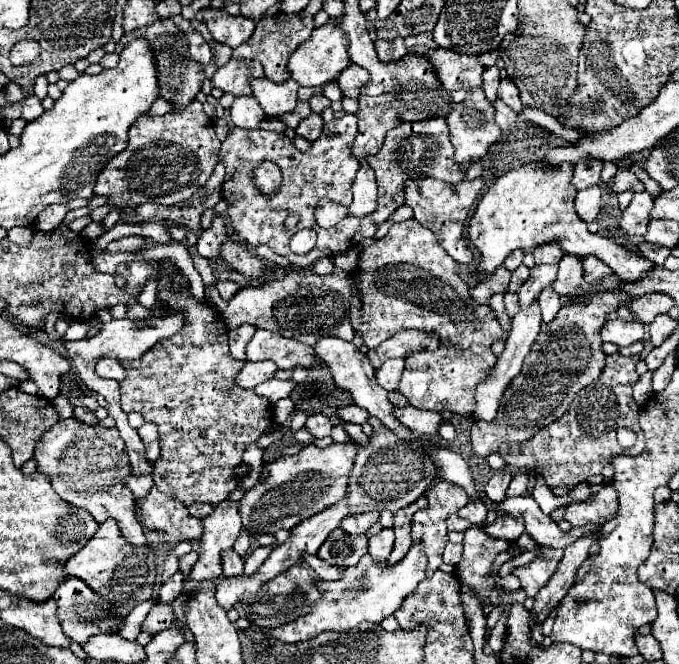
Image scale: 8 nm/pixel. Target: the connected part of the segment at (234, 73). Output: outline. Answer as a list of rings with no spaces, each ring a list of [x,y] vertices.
[[[231,59],[227,65],[219,67],[211,83],[223,93],[231,93],[235,97],[251,97],[251,81],[265,77],[263,67],[257,61],[235,61]]]

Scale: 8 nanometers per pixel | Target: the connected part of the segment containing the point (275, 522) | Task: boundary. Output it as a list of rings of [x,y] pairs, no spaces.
[[[331,443],[321,449],[305,445],[293,457],[275,457],[261,473],[259,483],[239,501],[239,515],[249,533],[275,533],[277,529],[291,529],[303,519],[339,503],[347,495],[349,473],[357,457],[355,443]]]

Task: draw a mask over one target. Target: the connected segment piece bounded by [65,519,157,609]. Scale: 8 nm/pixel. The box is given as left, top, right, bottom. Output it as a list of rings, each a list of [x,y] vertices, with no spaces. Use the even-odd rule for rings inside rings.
[[[107,519],[103,525],[99,525],[97,533],[87,541],[87,545],[69,557],[65,569],[69,577],[83,579],[91,589],[97,589],[97,593],[107,595],[113,605],[117,607],[129,607],[133,609],[141,601],[149,599],[153,595],[155,575],[157,575],[157,549],[151,545],[127,545],[127,539],[119,533],[119,527],[113,519]]]

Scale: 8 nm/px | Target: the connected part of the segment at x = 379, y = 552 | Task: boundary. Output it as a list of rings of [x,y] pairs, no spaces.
[[[383,529],[381,533],[369,537],[369,555],[373,559],[387,559],[389,553],[391,553],[391,547],[393,547],[393,531],[391,529]]]

